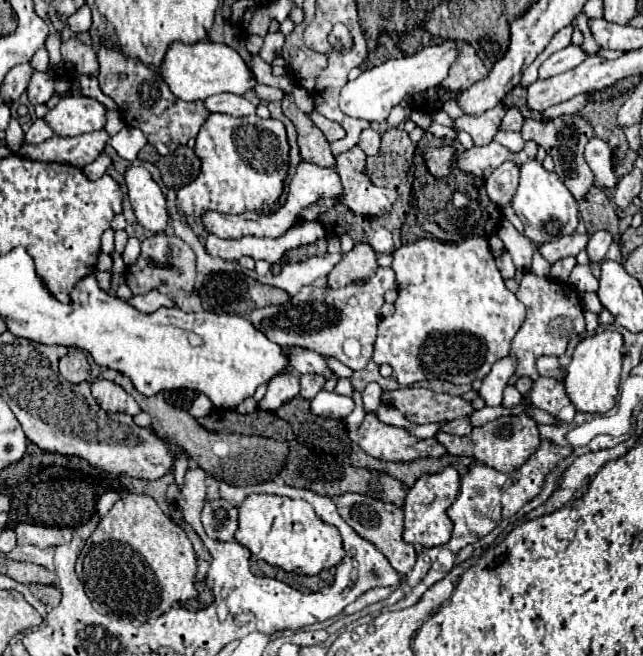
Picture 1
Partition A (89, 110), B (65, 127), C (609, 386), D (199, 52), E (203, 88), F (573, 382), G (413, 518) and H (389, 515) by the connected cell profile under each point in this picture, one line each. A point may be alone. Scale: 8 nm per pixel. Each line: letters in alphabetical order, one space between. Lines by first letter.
A B
C F
D E
G
H

